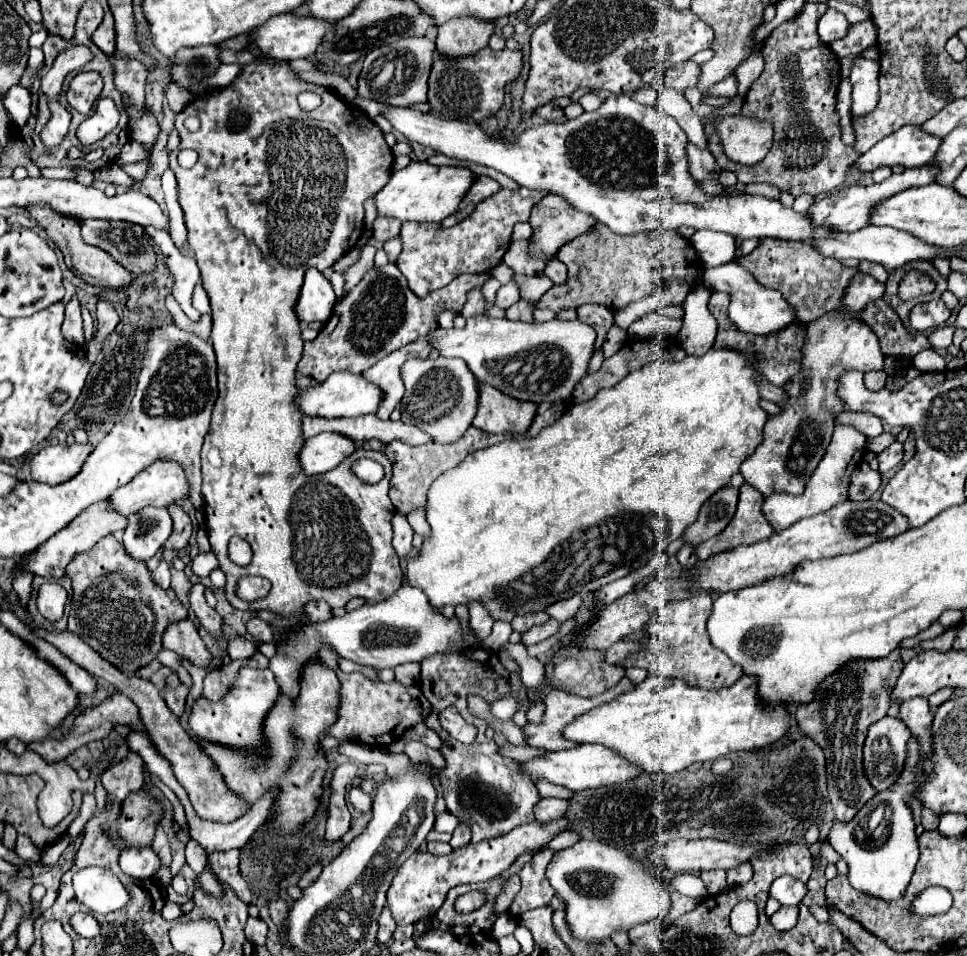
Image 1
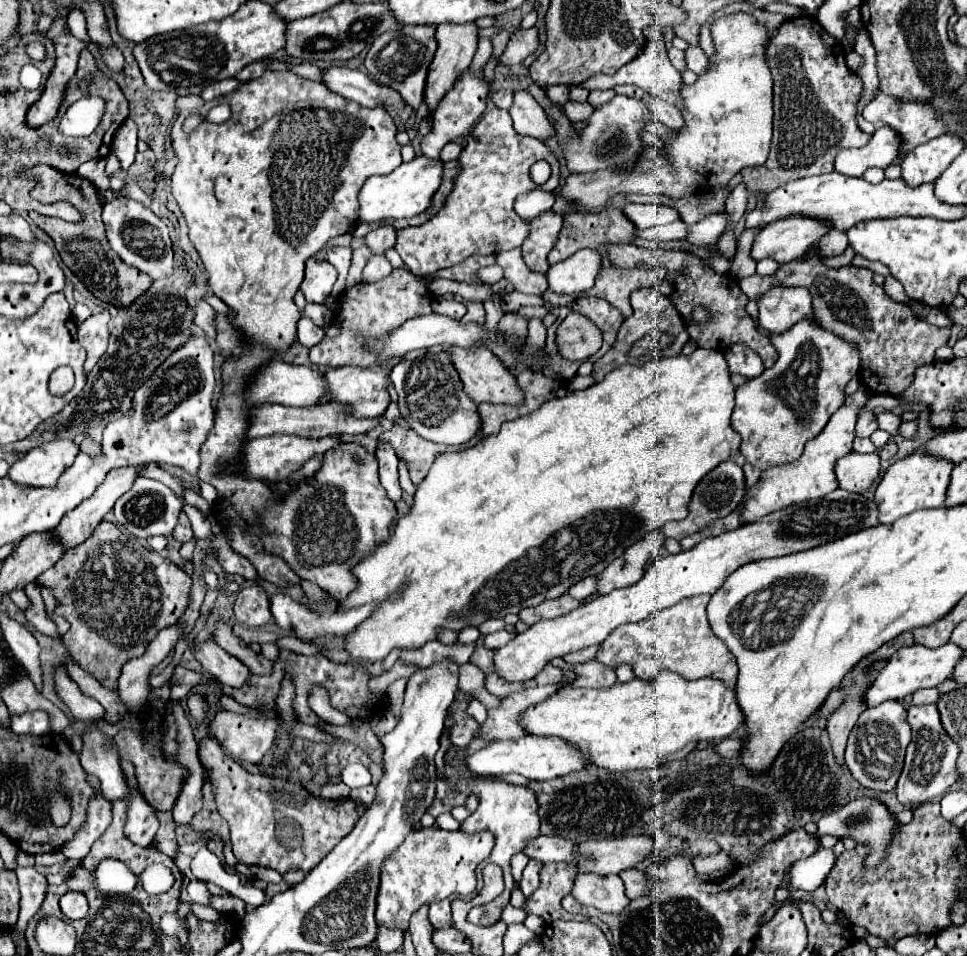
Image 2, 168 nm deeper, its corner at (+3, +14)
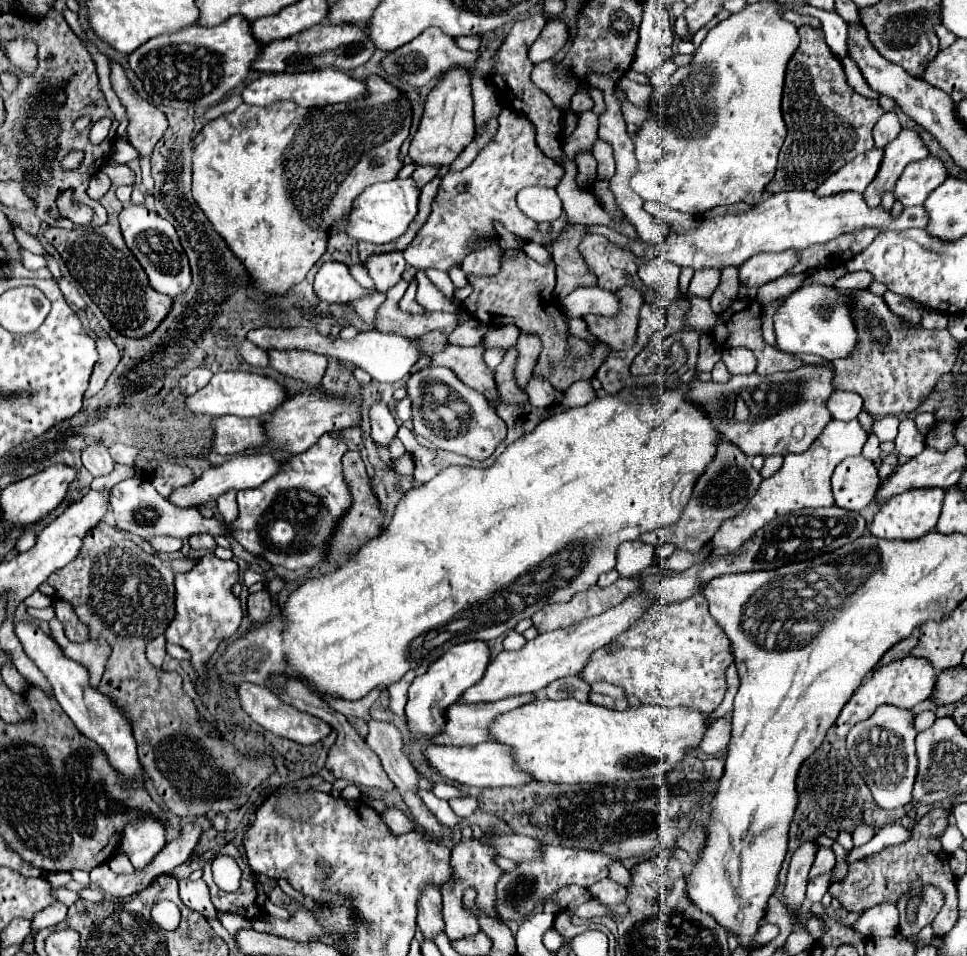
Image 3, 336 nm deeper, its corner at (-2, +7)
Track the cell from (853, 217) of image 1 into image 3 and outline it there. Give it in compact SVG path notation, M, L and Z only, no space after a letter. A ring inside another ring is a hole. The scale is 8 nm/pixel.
M797 251L787 253L759 253L745 261L739 269L739 283L747 287L761 287L785 275L795 265Z

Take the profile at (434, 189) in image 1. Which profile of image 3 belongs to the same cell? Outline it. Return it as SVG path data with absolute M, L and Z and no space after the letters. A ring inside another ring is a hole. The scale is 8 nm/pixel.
M393 179L385 183L375 183L367 187L353 201L345 231L355 241L367 241L375 245L395 241L407 231L409 223L417 215L417 201L419 201L419 191L415 189L415 183L411 179Z

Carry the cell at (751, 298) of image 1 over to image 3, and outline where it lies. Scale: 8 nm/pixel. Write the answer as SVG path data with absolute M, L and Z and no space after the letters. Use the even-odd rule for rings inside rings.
M819 283L803 285L783 301L773 317L777 347L789 355L809 353L827 361L851 357L859 343L857 329L851 317L851 307L853 299L847 297L847 291L839 291L837 287L827 287Z

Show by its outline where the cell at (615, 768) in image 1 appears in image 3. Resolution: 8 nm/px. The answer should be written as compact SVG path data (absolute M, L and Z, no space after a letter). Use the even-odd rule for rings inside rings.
M479 743L479 745L431 745L423 751L429 767L437 771L443 779L447 781L457 781L461 785L471 785L471 787L505 787L505 785L525 785L531 779L523 777L519 769L515 769L515 763L511 761L511 749L499 743Z

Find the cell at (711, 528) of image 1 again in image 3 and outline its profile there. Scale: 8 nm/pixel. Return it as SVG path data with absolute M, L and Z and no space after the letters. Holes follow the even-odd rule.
M719 439L717 441L717 453L713 457L713 461L707 465L705 473L697 479L691 499L685 507L685 511L681 513L679 521L675 525L663 527L663 529L653 529L649 533L643 533L639 537L639 541L649 543L649 545L663 545L663 543L673 543L677 549L687 549L691 553L699 551L705 543L709 543L715 535L715 531L719 529L719 525L729 519L739 515L745 505L749 503L749 499L755 495L755 491L759 489L761 483L761 475L757 469L753 469L751 459L731 441L727 439Z

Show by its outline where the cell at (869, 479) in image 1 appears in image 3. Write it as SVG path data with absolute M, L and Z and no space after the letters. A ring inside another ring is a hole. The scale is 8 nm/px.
M863 455L847 457L837 465L833 473L835 505L859 513L873 501L879 485L881 481L873 461L865 459Z

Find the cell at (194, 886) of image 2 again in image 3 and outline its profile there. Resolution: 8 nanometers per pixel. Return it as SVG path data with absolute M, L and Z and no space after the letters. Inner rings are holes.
M219 911L217 915L219 915L219 921L229 931L231 937L235 937L237 931L241 931L241 929L251 929L251 921L245 919L245 917L241 917L241 915L237 915L237 913L221 913Z

